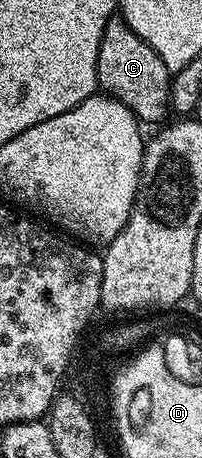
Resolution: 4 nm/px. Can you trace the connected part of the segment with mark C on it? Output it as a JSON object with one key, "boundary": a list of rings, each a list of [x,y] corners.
{"boundary":[[[113,16],[102,32],[102,44],[98,48],[96,80],[99,89],[109,98],[116,98],[141,123],[160,122],[170,114],[170,100],[173,75],[162,64],[162,56],[150,48],[124,23],[123,17]]]}

